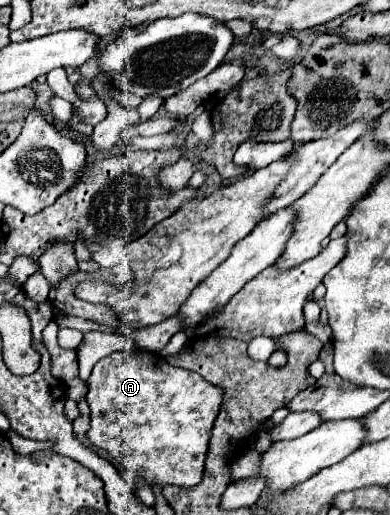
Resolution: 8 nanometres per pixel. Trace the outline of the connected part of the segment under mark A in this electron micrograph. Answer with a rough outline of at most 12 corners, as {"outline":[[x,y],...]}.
{"outline":[[155,352],[89,378],[89,440],[147,484],[203,478],[223,390]]}

